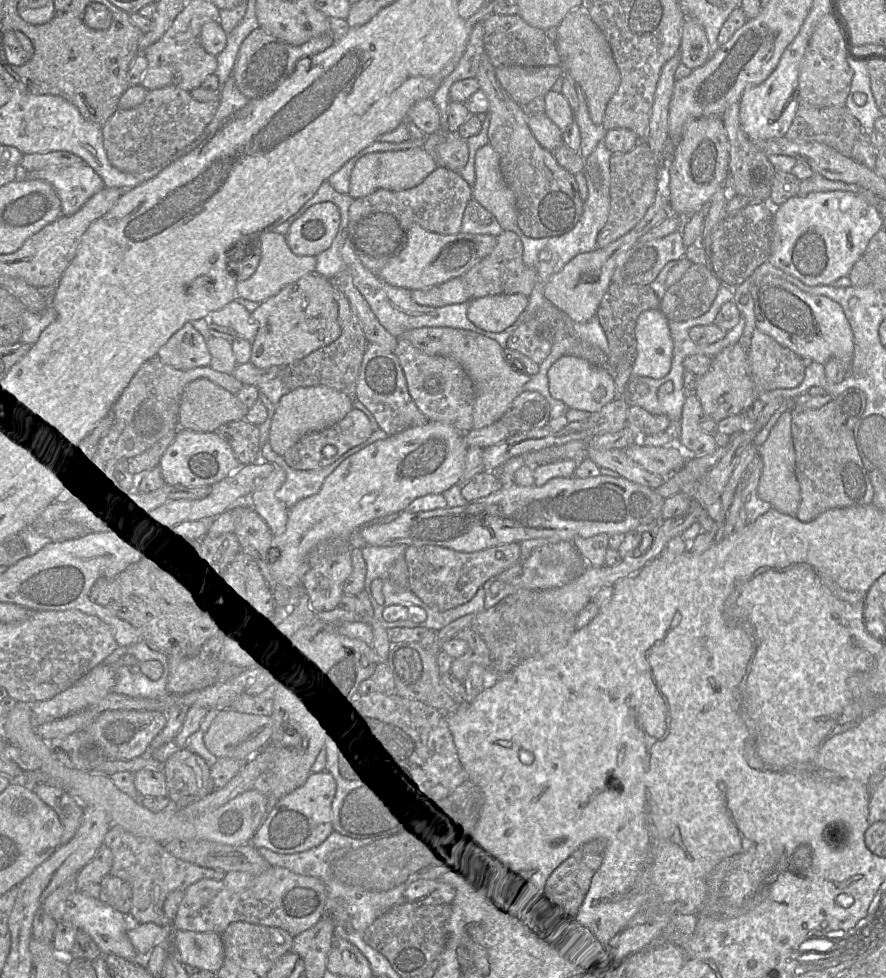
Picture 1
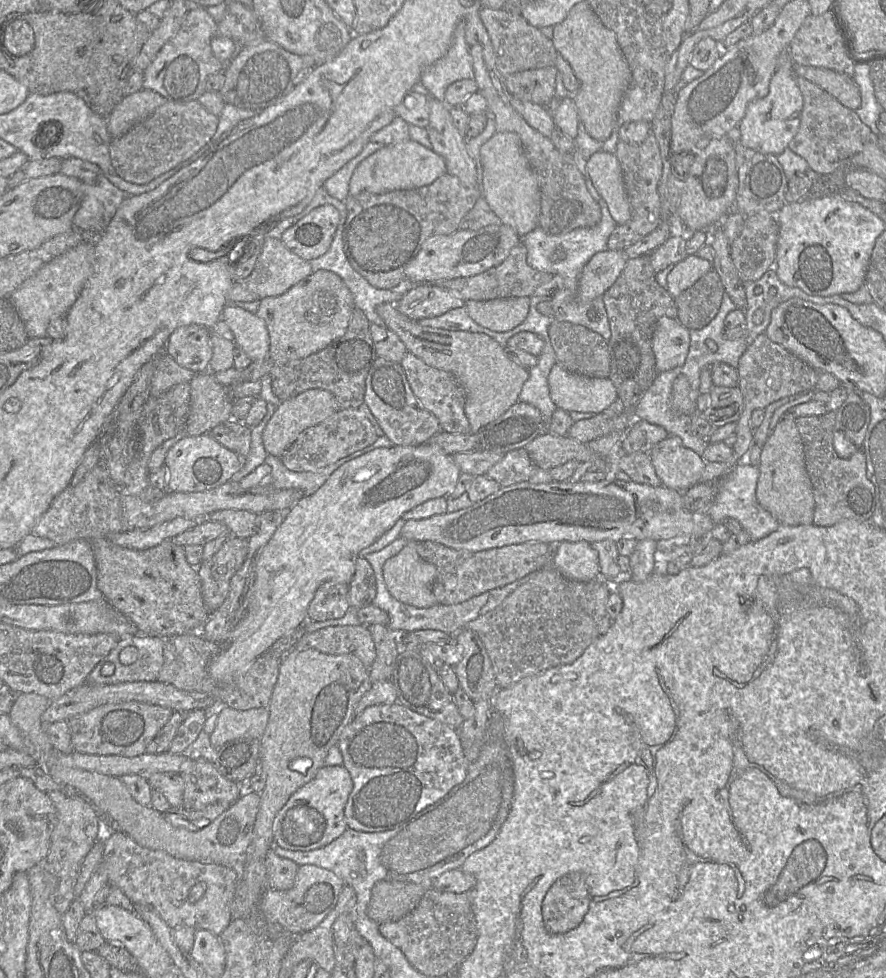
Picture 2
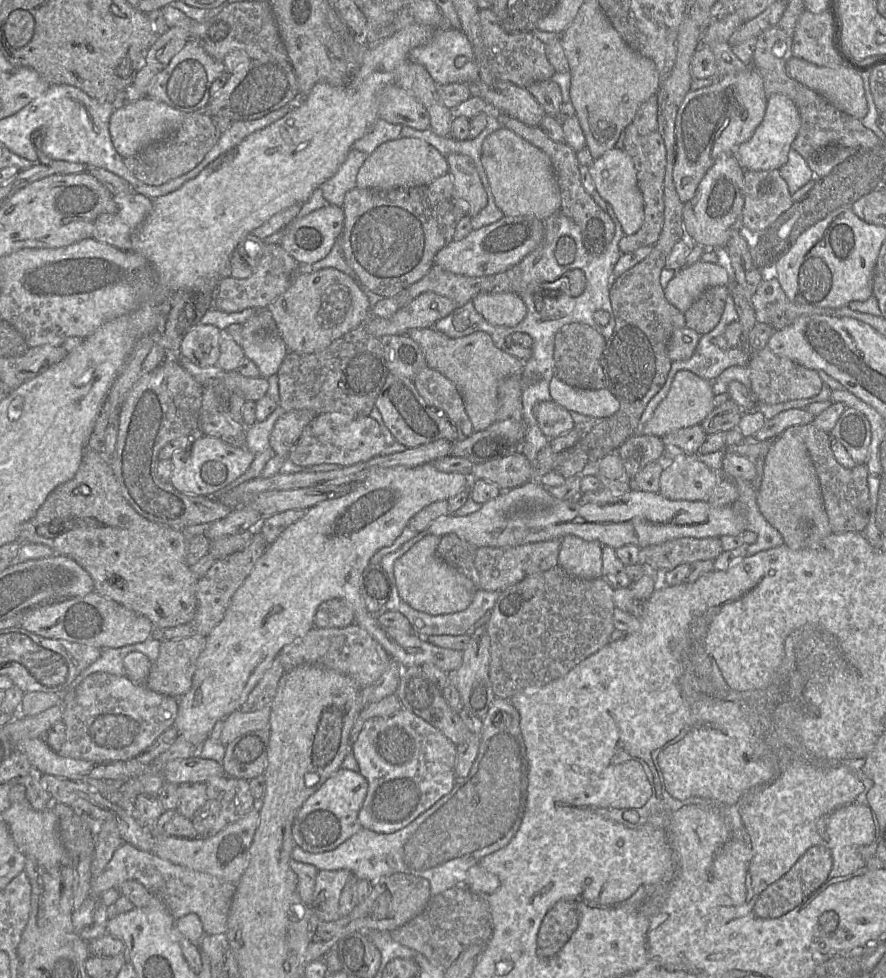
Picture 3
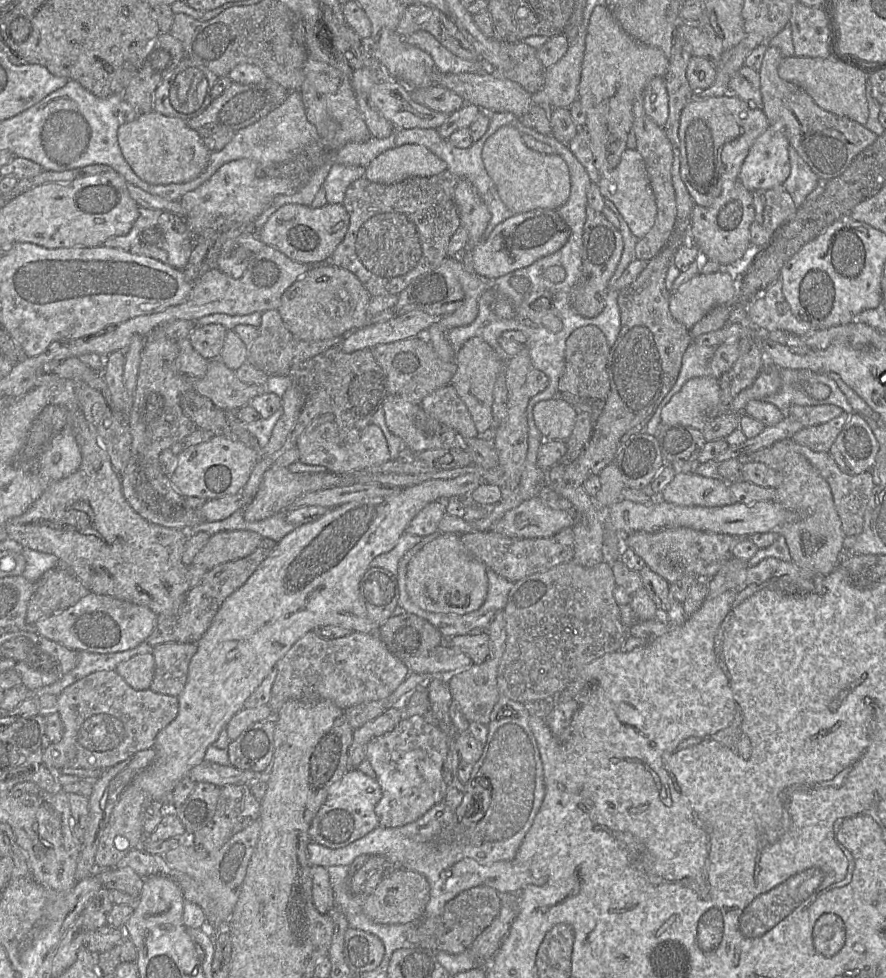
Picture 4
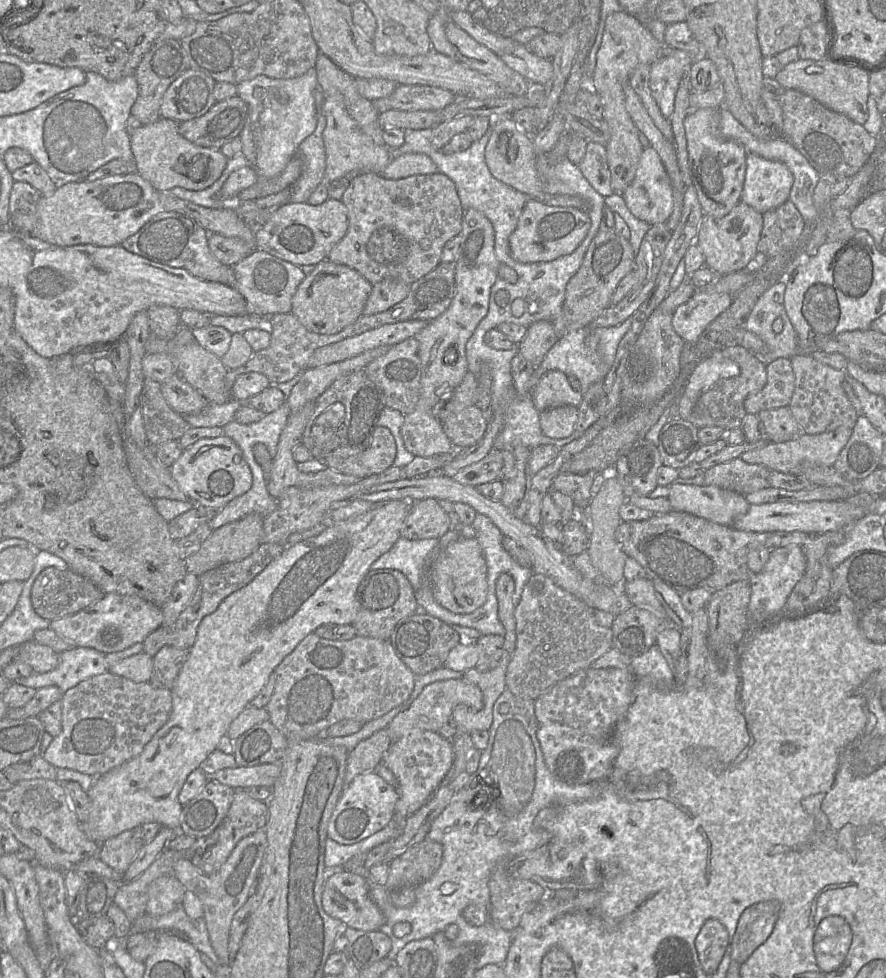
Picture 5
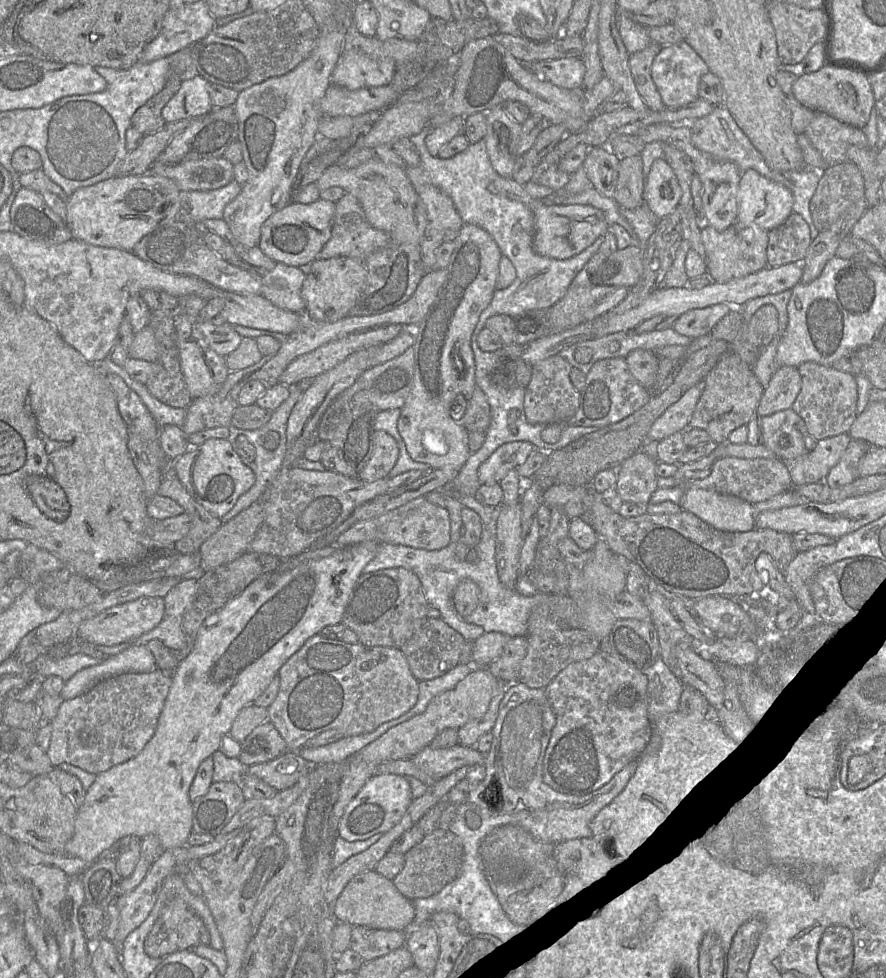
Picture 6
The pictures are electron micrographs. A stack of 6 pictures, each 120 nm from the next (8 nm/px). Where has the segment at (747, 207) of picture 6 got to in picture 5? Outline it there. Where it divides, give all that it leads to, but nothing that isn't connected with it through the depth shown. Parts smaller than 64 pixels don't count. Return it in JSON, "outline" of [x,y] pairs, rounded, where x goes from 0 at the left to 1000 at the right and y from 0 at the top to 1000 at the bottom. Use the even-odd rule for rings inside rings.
{"outline":[[[843,157],[835,206],[861,219],[891,204],[895,185],[885,167]]]}

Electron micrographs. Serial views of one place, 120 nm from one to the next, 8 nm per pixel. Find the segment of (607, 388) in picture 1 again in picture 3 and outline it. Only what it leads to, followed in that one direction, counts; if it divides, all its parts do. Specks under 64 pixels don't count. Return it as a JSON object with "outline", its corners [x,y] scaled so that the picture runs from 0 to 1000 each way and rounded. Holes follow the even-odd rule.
{"outline":[[[628,384],[621,390],[620,401],[623,410],[641,420],[649,420],[672,427],[685,427],[699,418],[699,411],[685,398],[663,399],[640,394]]]}

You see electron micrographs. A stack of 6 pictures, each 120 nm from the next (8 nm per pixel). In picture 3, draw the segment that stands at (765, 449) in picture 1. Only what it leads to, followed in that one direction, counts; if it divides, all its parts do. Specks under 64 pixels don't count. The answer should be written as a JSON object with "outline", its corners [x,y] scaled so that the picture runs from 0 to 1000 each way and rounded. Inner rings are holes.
{"outline":[[[888,439],[872,450],[863,466],[861,487],[854,498],[854,516],[894,562],[922,560],[940,545],[915,467],[906,451]]]}

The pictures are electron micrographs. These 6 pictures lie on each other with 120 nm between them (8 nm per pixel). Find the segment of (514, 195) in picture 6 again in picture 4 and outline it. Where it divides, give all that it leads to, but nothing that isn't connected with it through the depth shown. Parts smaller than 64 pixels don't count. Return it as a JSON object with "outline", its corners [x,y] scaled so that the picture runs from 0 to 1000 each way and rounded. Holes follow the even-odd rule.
{"outline":[[[603,214],[569,225],[550,243],[519,263],[527,277],[534,277],[551,286],[559,286],[632,256],[640,248],[643,239],[642,231],[628,215]]]}

